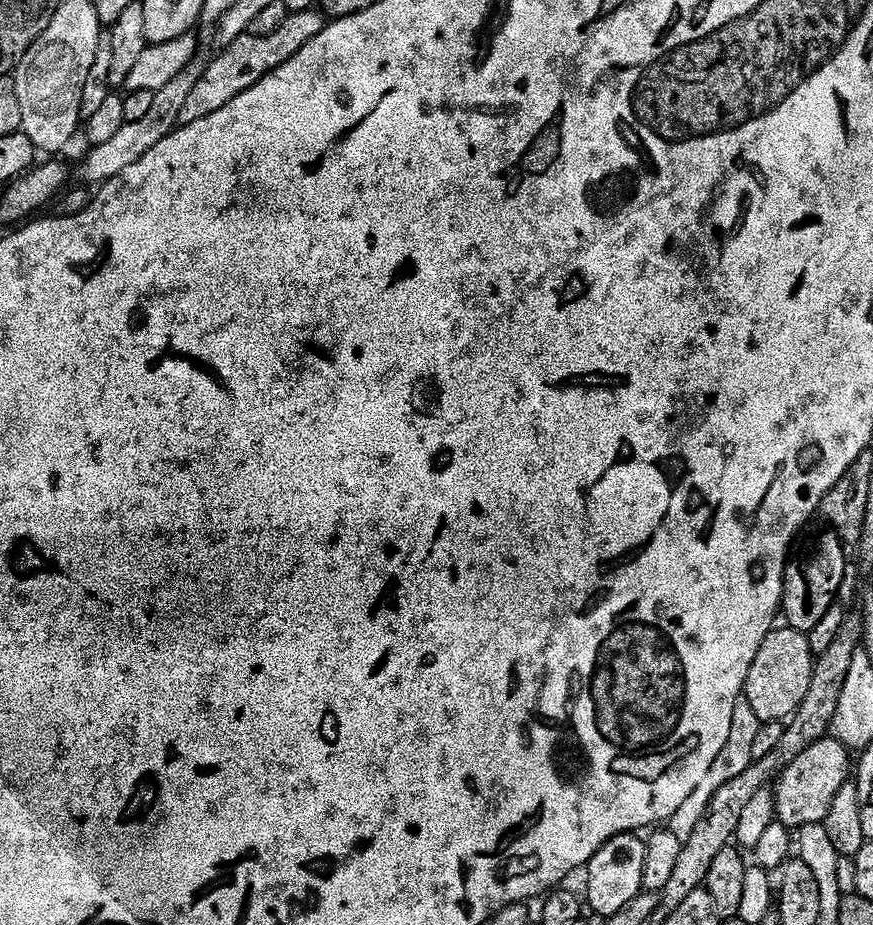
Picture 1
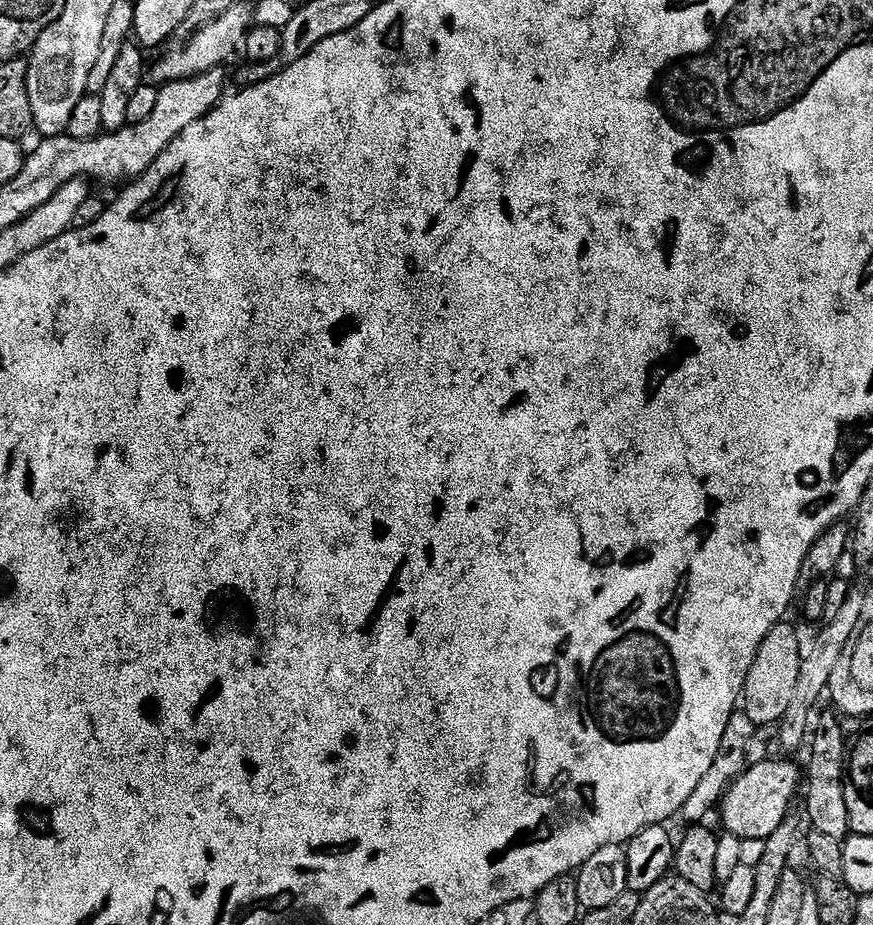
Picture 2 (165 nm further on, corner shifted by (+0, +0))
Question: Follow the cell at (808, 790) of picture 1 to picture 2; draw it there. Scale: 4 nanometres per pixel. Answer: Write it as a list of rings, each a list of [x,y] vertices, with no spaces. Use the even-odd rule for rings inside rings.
[[[769,758],[744,769],[739,778],[728,787],[719,805],[723,831],[739,840],[762,840],[770,838],[784,820],[789,819],[792,799],[802,788],[802,768],[788,760]]]

